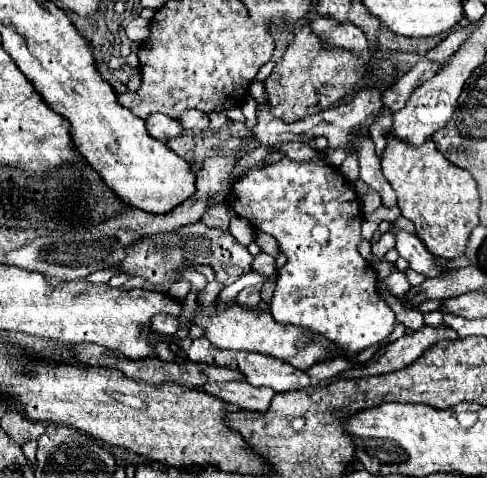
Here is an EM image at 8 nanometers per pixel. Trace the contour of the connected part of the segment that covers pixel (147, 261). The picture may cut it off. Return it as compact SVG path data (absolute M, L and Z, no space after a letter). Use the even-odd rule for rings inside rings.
M192 223L192 225L180 227L174 233L152 235L148 239L138 241L134 247L130 247L126 251L126 259L120 263L120 267L122 267L122 271L144 277L152 285L160 285L160 283L174 283L176 281L176 269L180 267L182 261L188 261L188 263L194 263L194 265L210 265L214 269L216 281L230 285L252 269L250 267L252 259L254 257L250 255L250 251L244 245L240 245L230 235L230 231L210 229L202 223Z

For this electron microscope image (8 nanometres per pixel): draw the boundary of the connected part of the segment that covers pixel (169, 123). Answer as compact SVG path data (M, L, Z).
M154 113L146 119L146 129L154 139L168 141L170 137L176 137L182 133L182 125L176 119L170 119L162 113Z

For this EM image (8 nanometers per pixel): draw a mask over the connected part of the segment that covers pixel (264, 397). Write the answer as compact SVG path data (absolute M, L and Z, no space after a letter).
M244 381L206 383L202 389L214 397L220 397L222 401L236 405L238 409L248 409L258 413L266 413L274 397L274 391L270 391L270 387L254 387Z

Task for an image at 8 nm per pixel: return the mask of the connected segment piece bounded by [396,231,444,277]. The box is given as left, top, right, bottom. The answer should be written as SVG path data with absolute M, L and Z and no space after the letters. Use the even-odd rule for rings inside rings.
M396 231L396 251L400 253L402 259L406 259L410 263L410 267L426 277L436 277L440 275L444 269L438 267L434 263L434 257L430 255L430 251L424 247L424 243L412 235L412 233L404 233L404 231Z

